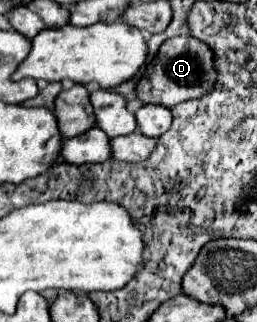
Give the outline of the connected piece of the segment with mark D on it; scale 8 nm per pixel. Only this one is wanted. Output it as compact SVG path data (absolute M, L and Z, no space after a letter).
M176 36L176 38L168 38L160 46L156 54L156 62L154 60L148 62L144 76L136 84L136 98L142 104L158 104L164 108L172 108L180 102L194 100L210 92L214 80L216 80L216 72L212 66L212 50L206 44L200 44L200 40L192 40L190 36Z

